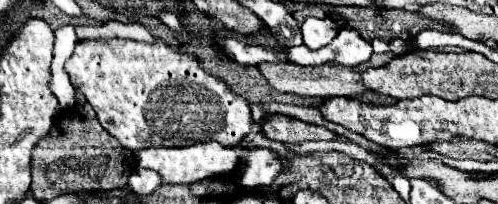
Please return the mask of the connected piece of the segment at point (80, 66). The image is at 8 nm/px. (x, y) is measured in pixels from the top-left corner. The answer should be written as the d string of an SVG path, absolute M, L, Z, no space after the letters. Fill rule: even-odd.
M123 38L109 40L79 40L75 54L65 64L71 80L81 88L87 102L95 110L101 126L115 136L123 148L137 152L147 146L185 146L195 142L215 140L225 148L239 146L251 132L253 116L249 102L235 94L223 80L207 74L195 54L185 54L163 40L137 42Z

